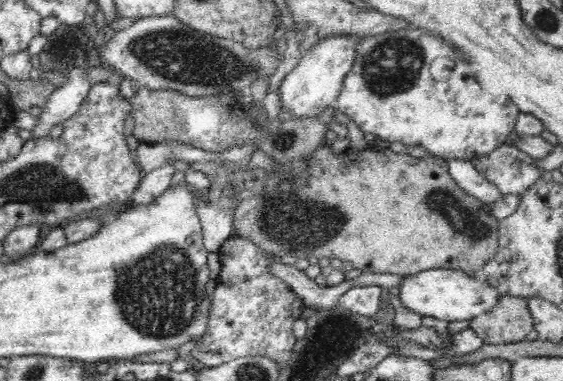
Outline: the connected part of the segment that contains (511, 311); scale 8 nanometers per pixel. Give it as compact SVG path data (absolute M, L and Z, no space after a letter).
M503 296L491 315L472 319L470 327L484 344L509 344L527 339L534 321L524 297Z

